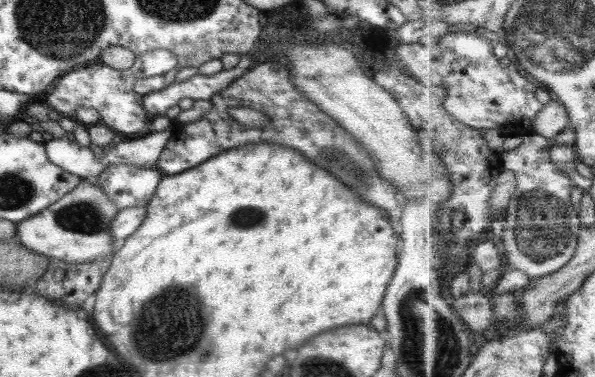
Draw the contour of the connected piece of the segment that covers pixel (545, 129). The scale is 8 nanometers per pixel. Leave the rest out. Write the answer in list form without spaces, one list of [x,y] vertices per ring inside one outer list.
[[[554,97],[538,113],[538,119],[535,121],[533,133],[551,140],[553,137],[557,137],[569,125],[571,125],[571,118],[568,107]]]

